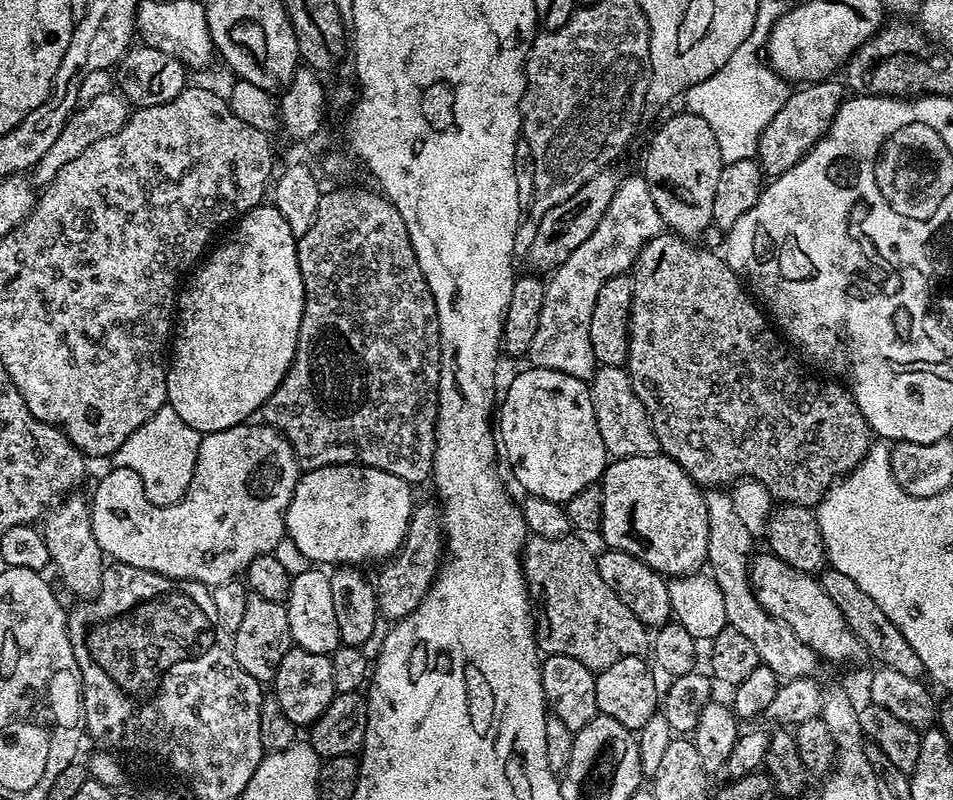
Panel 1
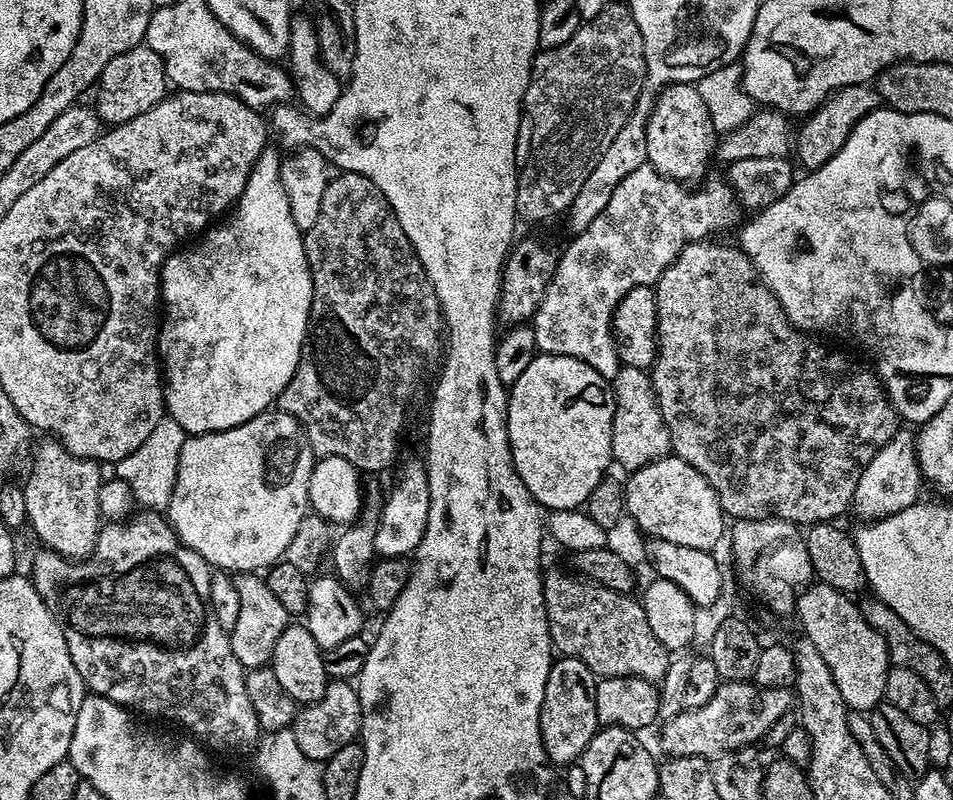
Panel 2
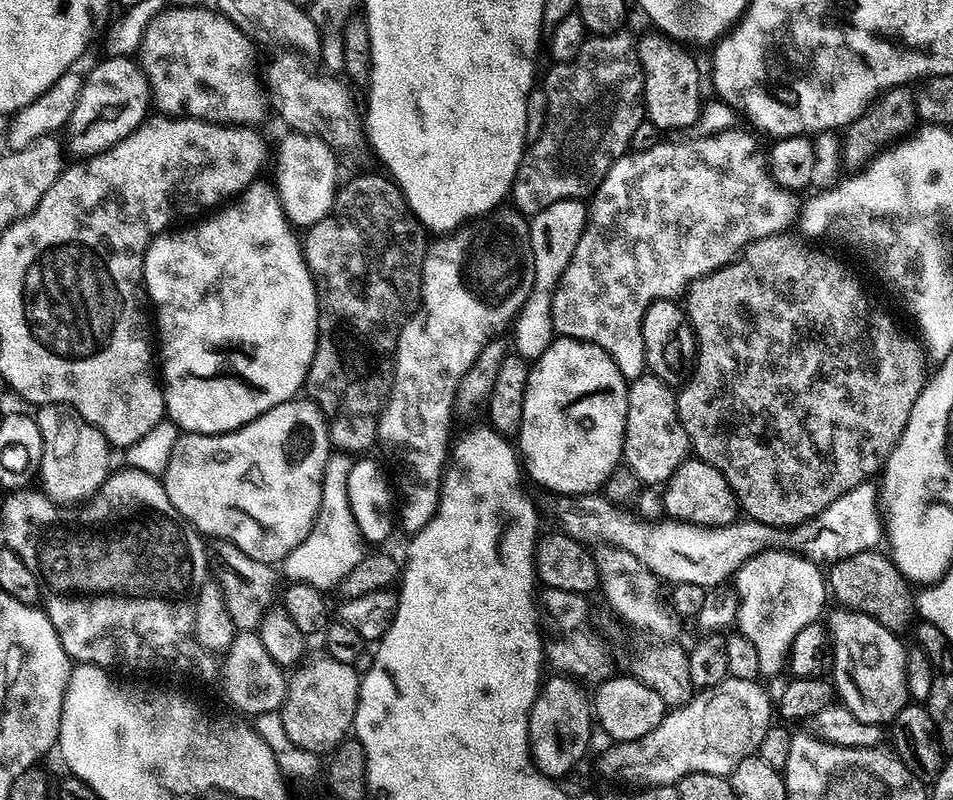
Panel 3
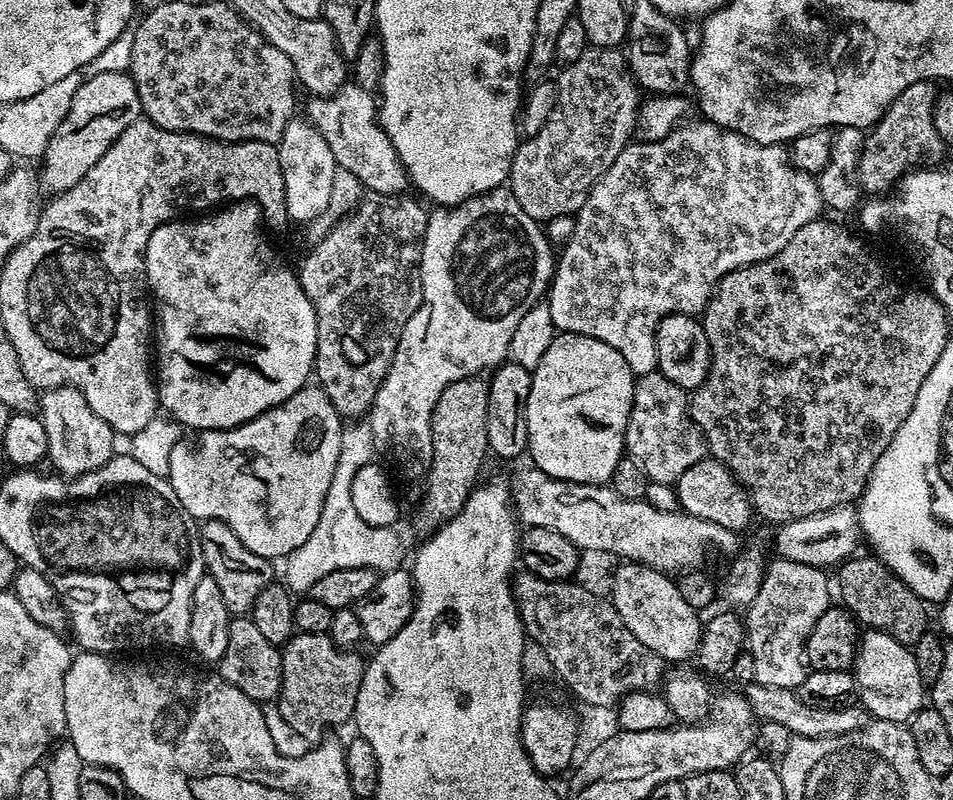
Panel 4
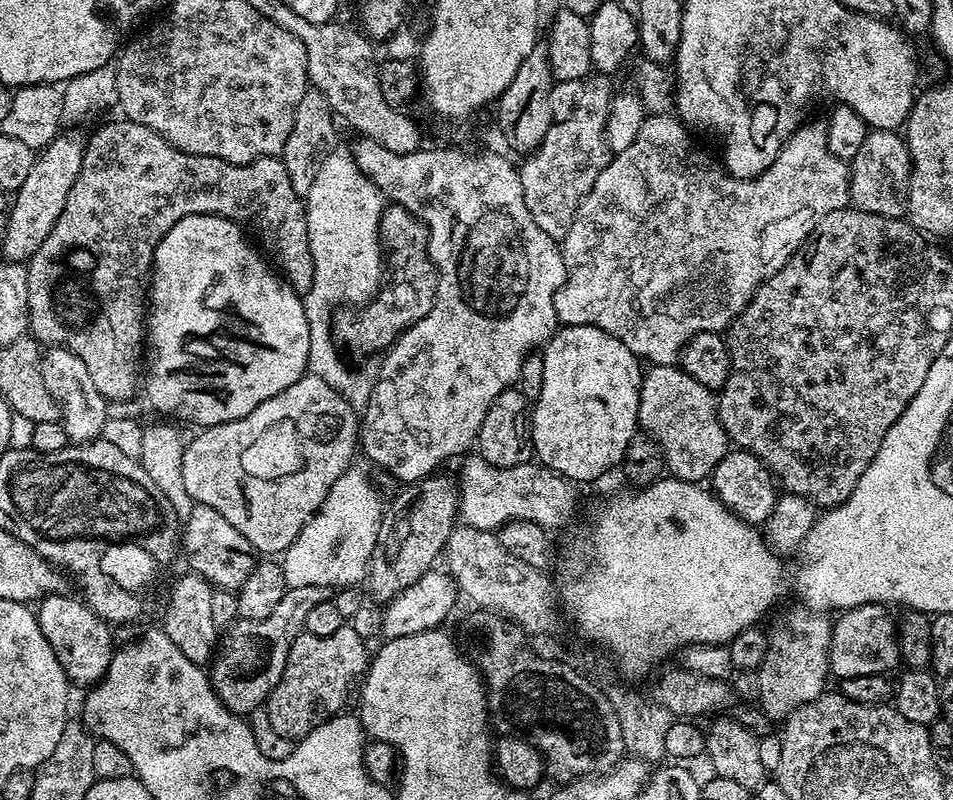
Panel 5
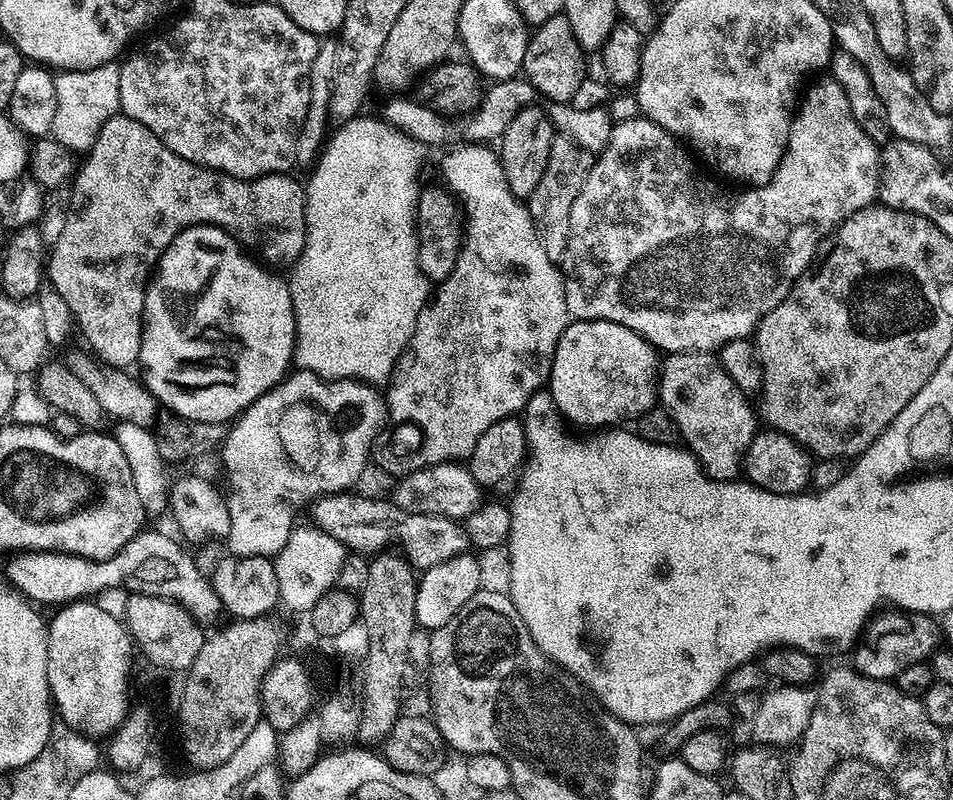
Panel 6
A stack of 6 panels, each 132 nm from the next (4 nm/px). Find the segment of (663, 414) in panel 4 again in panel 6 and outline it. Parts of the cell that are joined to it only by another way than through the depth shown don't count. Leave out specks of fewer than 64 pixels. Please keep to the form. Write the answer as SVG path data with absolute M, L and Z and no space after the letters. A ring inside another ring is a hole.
M673 352L665 355L658 368L658 400L670 418L674 418L680 440L711 480L734 480L741 475L744 455L758 431L758 416L753 405L752 408L748 405L749 397L734 382L734 378L726 374L715 355L707 352Z

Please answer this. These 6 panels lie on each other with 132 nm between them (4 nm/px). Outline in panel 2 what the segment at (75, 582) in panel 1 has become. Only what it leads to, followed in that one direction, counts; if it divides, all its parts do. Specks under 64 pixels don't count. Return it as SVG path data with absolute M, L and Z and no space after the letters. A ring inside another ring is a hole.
M48 438L40 449L35 449L32 460L32 473L22 484L26 498L27 523L32 524L36 536L44 540L47 549L64 556L70 561L79 562L92 555L96 545L96 535L102 527L100 515L101 465L94 460L75 456L66 451L55 438Z

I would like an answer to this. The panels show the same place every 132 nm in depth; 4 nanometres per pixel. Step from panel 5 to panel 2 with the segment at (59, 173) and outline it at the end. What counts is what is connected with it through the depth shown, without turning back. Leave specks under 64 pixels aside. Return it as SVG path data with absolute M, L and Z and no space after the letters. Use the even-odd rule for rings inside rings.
M137 46L118 54L118 58L110 58L106 70L102 70L98 87L100 93L94 111L105 125L115 126L130 122L130 118L138 118L138 114L146 114L146 110L164 99L170 83L164 73L162 58L147 46Z

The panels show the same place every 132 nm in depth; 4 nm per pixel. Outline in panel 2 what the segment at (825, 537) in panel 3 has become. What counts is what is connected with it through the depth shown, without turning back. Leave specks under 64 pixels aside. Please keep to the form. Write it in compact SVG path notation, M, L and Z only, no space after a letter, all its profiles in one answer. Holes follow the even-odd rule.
M897 430L890 438L890 442L886 442L886 446L882 446L882 450L874 454L874 458L856 483L854 508L865 512L868 518L883 518L906 510L921 499L922 477L920 460L916 457L916 442L917 437L913 433L911 436L904 430Z

